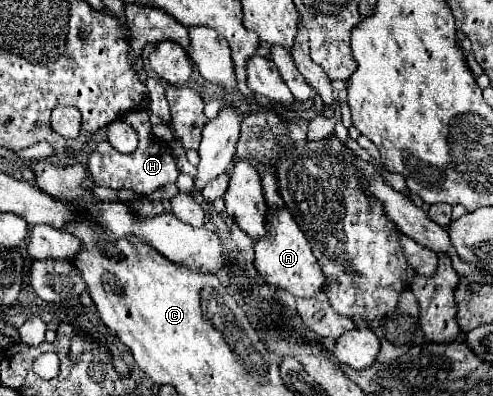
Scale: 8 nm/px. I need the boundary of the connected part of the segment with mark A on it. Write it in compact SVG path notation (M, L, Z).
M268 207L266 235L258 239L254 251L256 251L254 265L268 285L276 285L282 291L292 293L294 297L314 297L322 289L324 285L322 269L310 251L306 235L294 221L294 213L288 207Z

